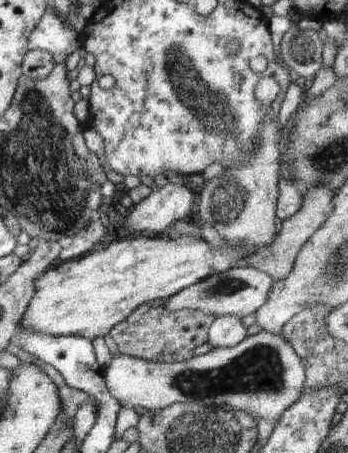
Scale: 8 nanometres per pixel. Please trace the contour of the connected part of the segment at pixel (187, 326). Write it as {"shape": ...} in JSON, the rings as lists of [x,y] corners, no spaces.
{"shape":[[[158,301],[149,302],[137,307],[124,322],[113,327],[110,337],[119,346],[120,353],[155,362],[179,362],[190,359],[193,356],[194,349],[207,342],[207,335],[210,333],[211,323],[215,319],[216,317],[213,313],[202,313],[197,309],[168,311]]]}

